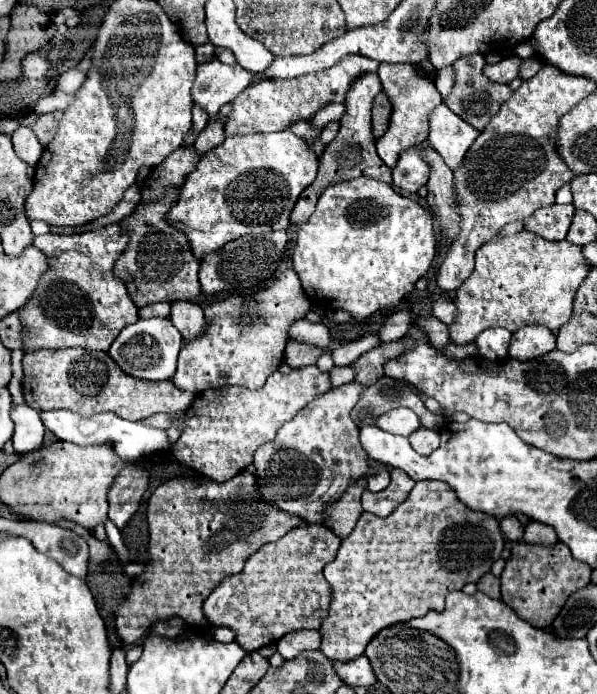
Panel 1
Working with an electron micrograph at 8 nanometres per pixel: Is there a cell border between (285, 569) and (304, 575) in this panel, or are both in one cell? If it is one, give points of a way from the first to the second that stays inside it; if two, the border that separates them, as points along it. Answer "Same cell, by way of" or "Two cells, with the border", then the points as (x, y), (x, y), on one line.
Same cell, by way of (286, 577)

